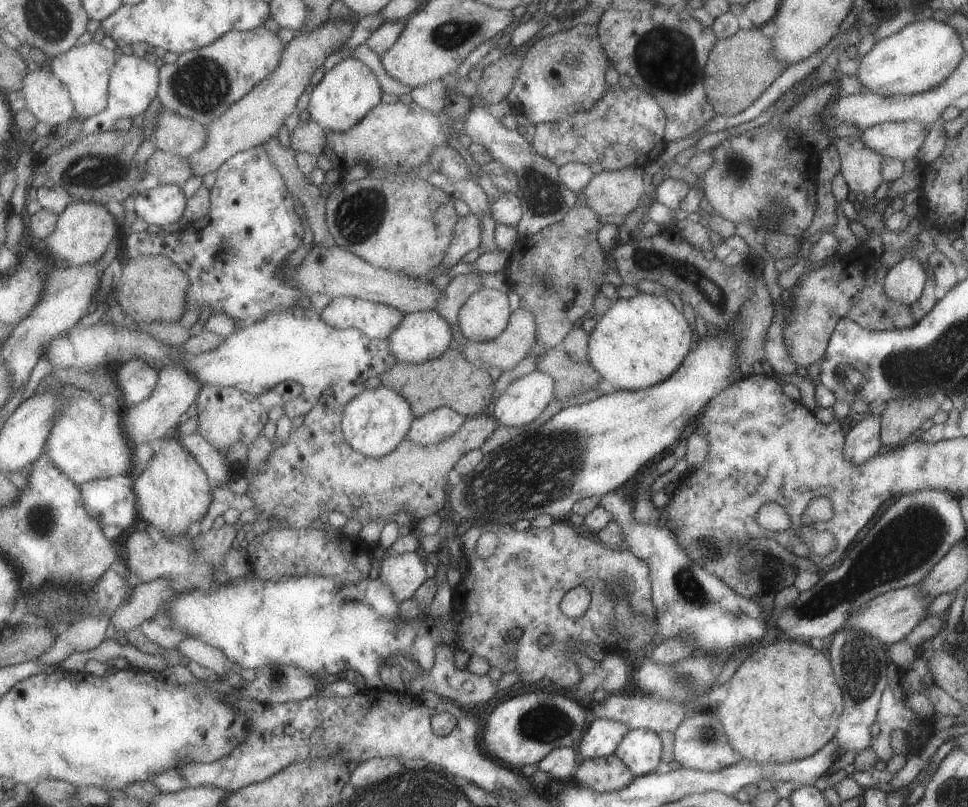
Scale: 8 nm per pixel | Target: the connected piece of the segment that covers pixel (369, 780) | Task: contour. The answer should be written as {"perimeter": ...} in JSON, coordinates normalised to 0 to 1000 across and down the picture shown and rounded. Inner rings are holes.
{"perimeter":[[[386,939],[370,948],[364,957],[362,970],[366,976],[381,976],[423,954],[415,939]]]}

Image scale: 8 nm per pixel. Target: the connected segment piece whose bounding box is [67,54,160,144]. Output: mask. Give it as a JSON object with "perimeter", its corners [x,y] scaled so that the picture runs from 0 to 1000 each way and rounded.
{"perimeter":[[[138,67],[125,68],[120,77],[120,82],[116,84],[113,131],[106,139],[85,150],[83,165],[69,178],[79,177],[93,166],[117,160],[117,152],[121,151],[125,144],[135,146],[136,144],[142,144],[142,141],[148,143],[148,139],[156,131],[156,126],[162,121],[164,113],[165,84],[162,84],[160,78],[152,77],[151,73],[144,72],[144,69]]]}

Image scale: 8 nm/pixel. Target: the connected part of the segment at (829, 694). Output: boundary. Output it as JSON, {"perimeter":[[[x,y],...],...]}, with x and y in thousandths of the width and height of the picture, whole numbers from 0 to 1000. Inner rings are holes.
{"perimeter":[[[807,791],[784,800],[772,813],[753,843],[753,855],[746,871],[736,880],[744,892],[754,926],[768,941],[778,944],[810,945],[842,934],[862,914],[871,880],[870,855],[862,839],[855,813],[832,794]]]}

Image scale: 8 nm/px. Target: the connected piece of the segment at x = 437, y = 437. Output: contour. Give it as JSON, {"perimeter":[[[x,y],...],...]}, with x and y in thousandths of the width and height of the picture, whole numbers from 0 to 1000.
{"perimeter":[[[456,504],[429,519],[423,538],[425,545],[435,551],[451,551],[472,538],[485,517],[464,504]]]}

